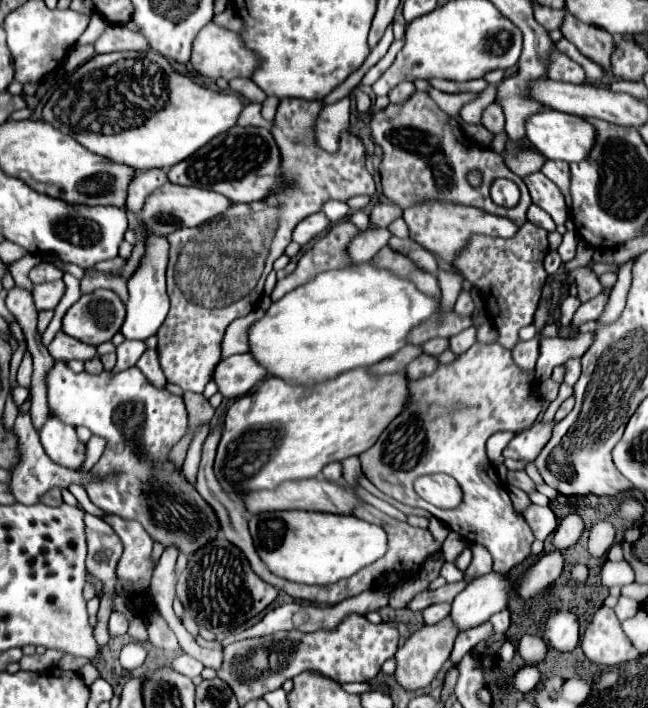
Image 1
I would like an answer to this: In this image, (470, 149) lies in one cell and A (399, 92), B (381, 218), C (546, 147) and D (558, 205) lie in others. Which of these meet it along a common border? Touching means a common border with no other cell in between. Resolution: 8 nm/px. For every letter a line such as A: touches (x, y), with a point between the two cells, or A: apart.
A: touches (404, 100)
B: touches (394, 202)
C: apart
D: touches (528, 190)

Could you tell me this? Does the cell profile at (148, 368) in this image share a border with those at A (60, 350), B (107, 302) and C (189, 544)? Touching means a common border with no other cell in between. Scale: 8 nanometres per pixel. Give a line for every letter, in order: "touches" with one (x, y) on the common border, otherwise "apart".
A: apart
B: apart
C: touches (148, 379)

